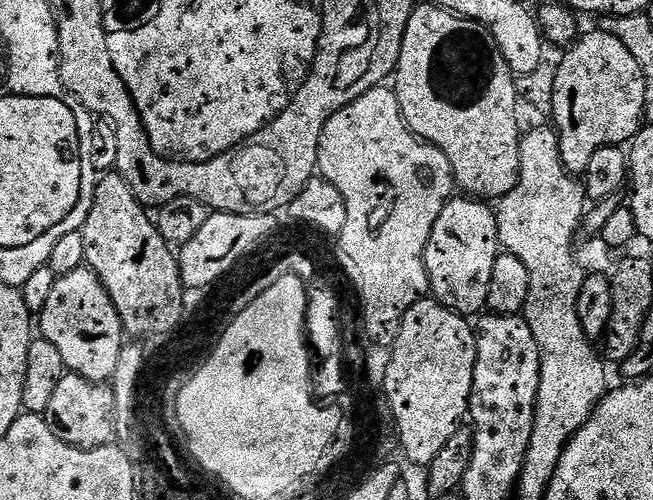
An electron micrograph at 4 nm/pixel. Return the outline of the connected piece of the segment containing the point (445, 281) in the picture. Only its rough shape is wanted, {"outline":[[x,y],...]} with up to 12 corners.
{"outline":[[489,205],[441,207],[424,247],[428,292],[468,312],[490,268]]}

